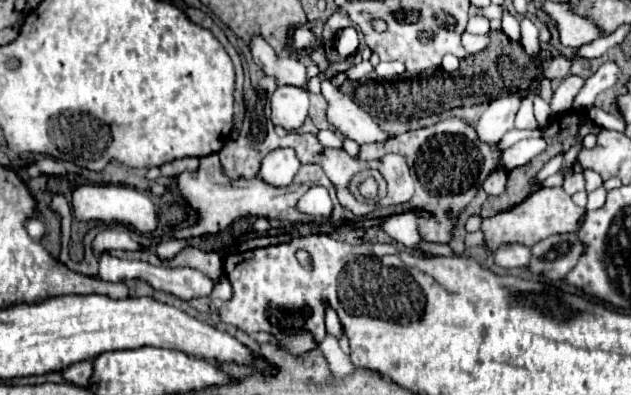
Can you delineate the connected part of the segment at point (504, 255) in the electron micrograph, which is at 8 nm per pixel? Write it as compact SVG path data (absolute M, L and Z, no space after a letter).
M508 244L508 246L500 246L492 254L492 258L502 268L518 268L518 266L528 266L530 264L532 250L524 248L522 244Z

